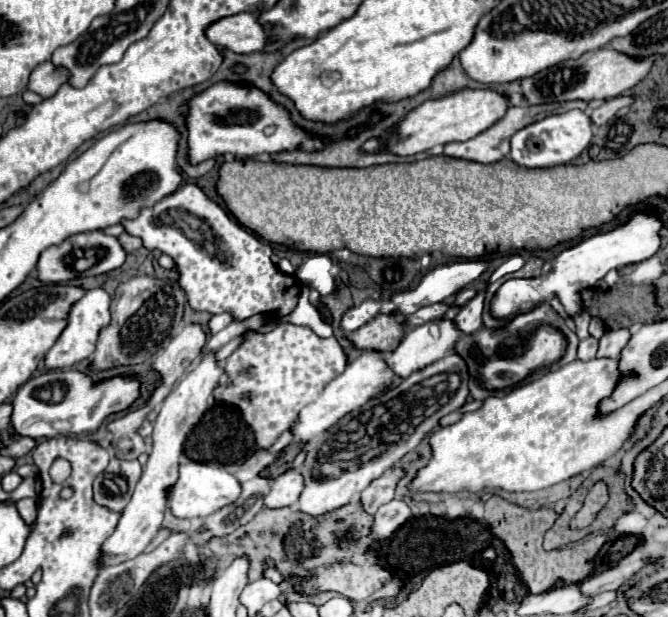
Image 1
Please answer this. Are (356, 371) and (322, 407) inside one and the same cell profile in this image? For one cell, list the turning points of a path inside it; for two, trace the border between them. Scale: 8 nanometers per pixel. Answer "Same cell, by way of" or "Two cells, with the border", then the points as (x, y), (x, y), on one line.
Same cell, by way of (339, 396)

